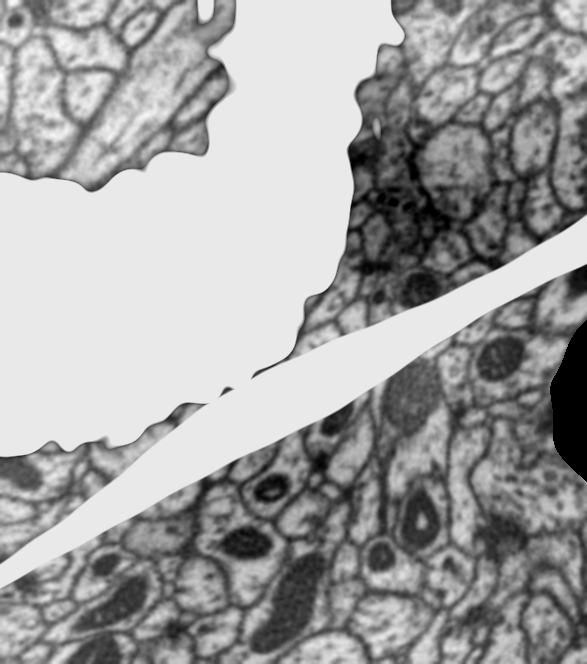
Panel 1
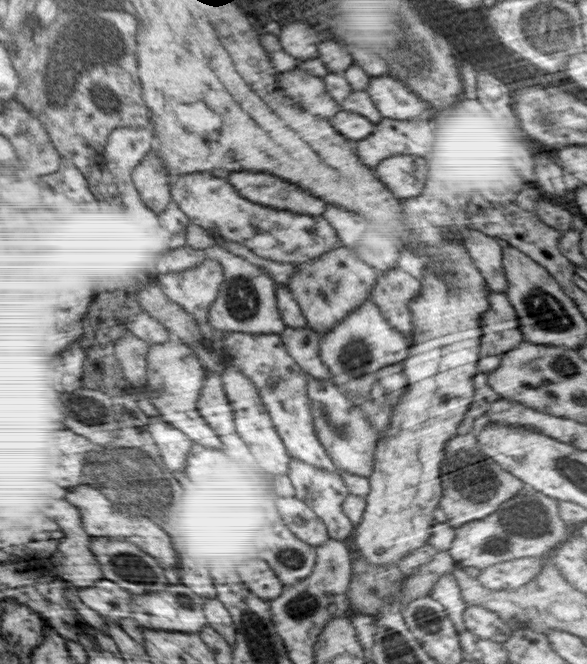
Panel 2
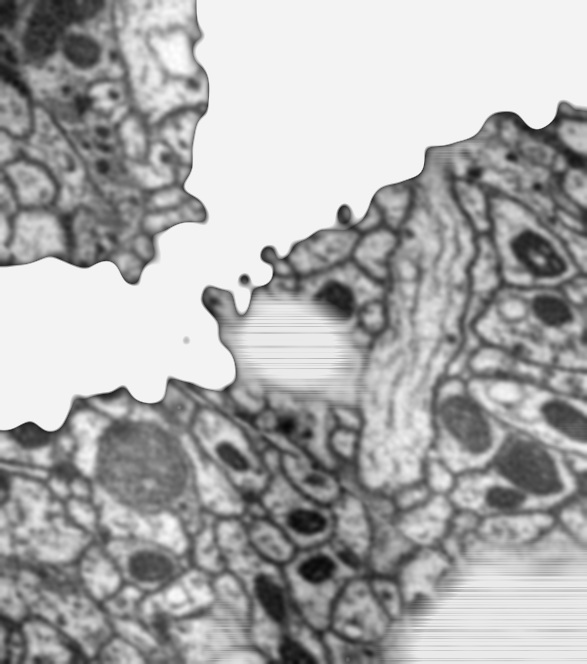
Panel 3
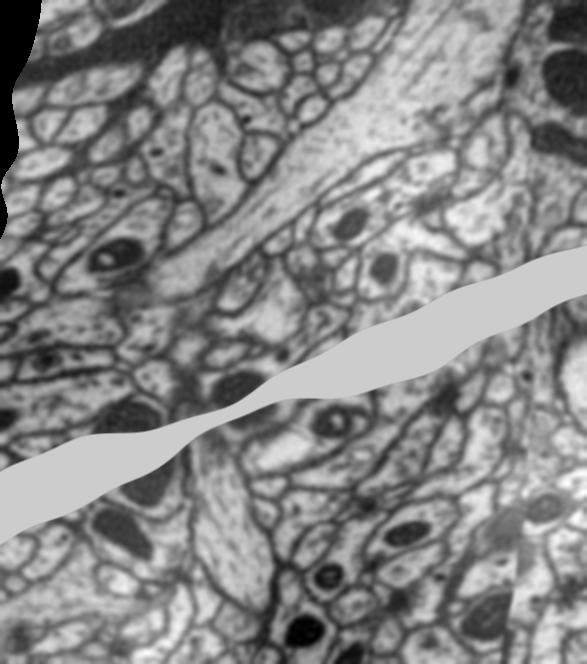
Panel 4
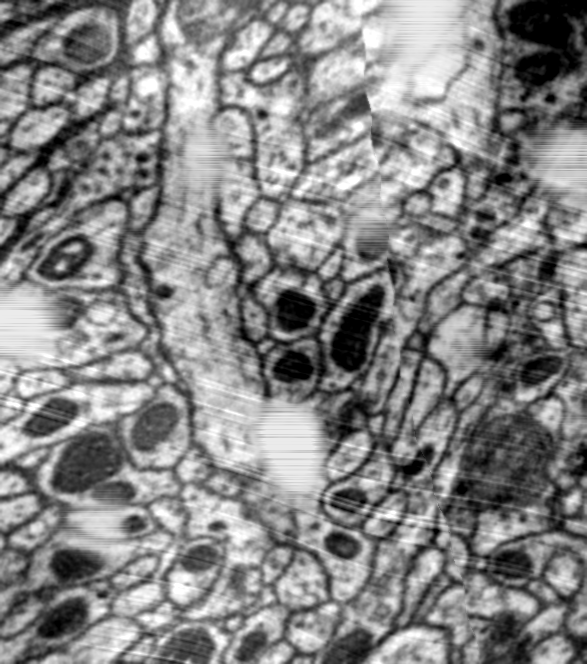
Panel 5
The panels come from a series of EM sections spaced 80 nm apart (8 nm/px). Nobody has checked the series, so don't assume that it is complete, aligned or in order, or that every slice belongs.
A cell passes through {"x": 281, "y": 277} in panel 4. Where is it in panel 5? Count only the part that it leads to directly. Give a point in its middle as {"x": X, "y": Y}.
{"x": 296, "y": 305}

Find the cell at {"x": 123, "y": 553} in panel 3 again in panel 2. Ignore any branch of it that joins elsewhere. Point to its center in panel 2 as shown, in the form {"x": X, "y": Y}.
{"x": 126, "y": 565}

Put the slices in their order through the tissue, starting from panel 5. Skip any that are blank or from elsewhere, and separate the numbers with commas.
5, 3, 2, 1, 4

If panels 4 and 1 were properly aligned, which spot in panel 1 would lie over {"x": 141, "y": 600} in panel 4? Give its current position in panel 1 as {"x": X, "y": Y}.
{"x": 30, "y": 522}

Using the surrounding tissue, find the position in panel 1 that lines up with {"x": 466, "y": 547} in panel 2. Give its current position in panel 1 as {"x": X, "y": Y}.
{"x": 55, "y": 478}

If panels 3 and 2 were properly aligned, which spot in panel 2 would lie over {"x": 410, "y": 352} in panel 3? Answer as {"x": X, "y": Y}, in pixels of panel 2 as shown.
{"x": 424, "y": 414}

